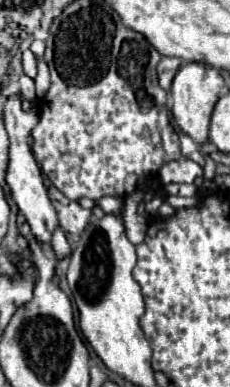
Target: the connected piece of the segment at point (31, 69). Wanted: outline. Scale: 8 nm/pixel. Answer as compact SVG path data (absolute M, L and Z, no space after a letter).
M31 49L23 51L23 71L29 75L29 77L35 77L37 75L37 65L35 65L35 55Z

